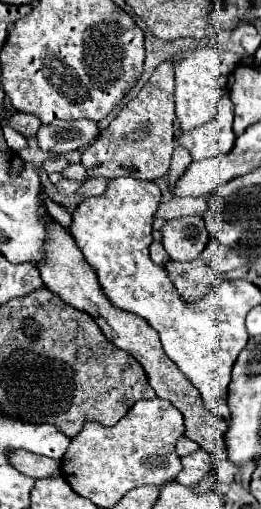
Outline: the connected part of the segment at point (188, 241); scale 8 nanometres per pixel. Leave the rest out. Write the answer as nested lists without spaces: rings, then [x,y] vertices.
[[[181,217],[167,221],[161,233],[163,247],[173,261],[193,261],[209,243],[209,235],[201,217]]]

